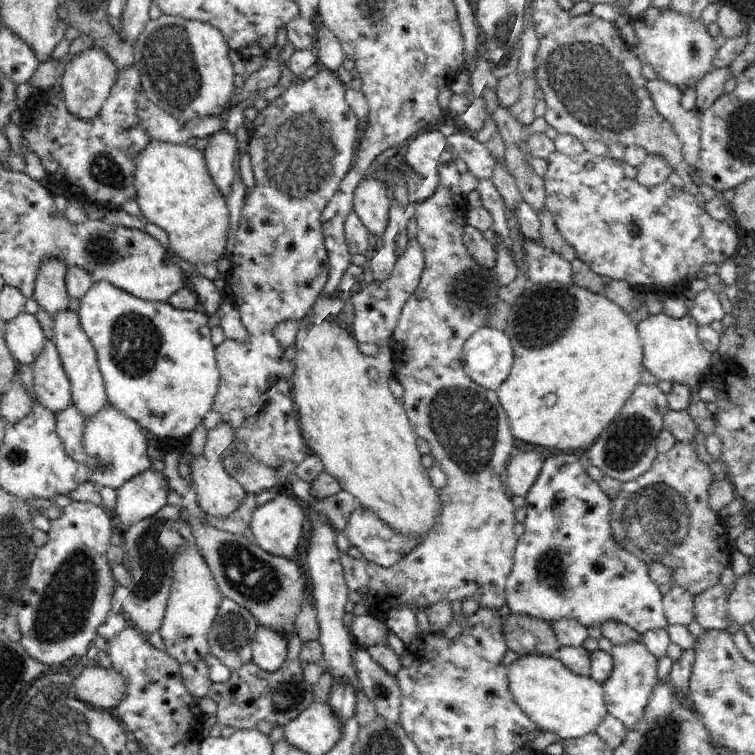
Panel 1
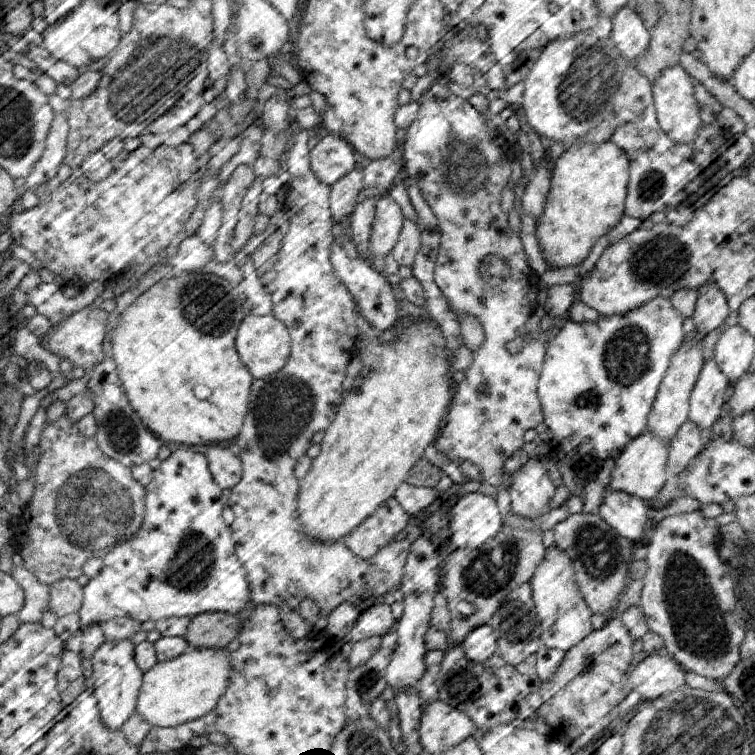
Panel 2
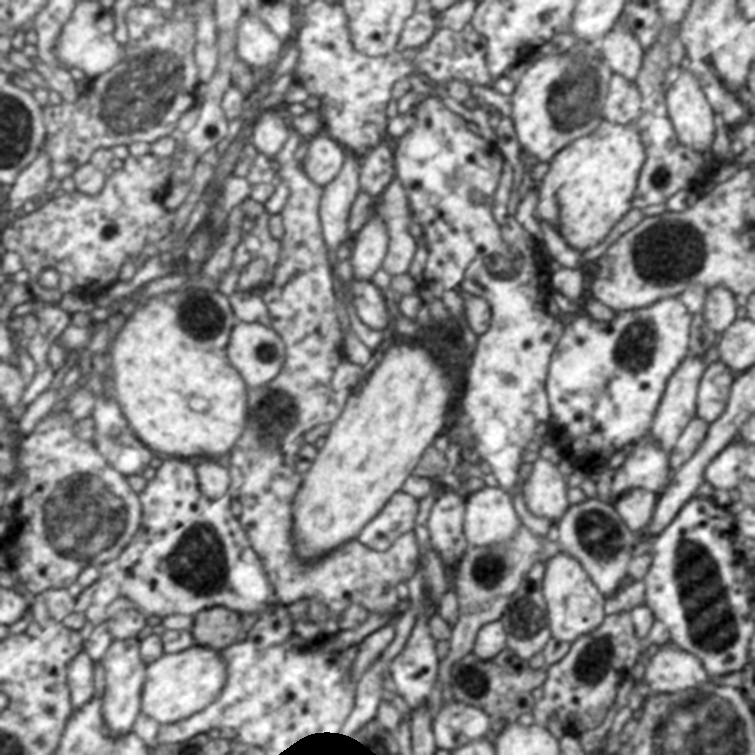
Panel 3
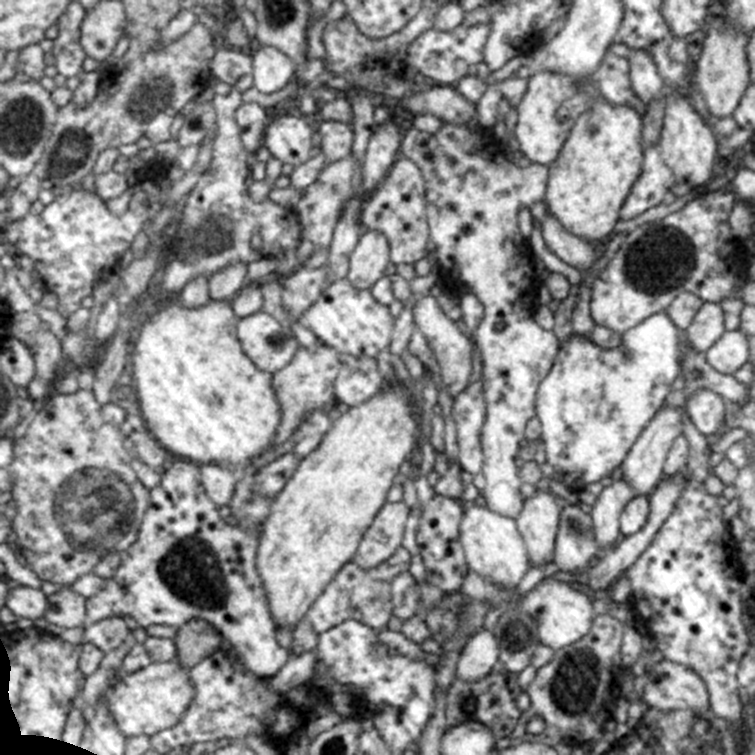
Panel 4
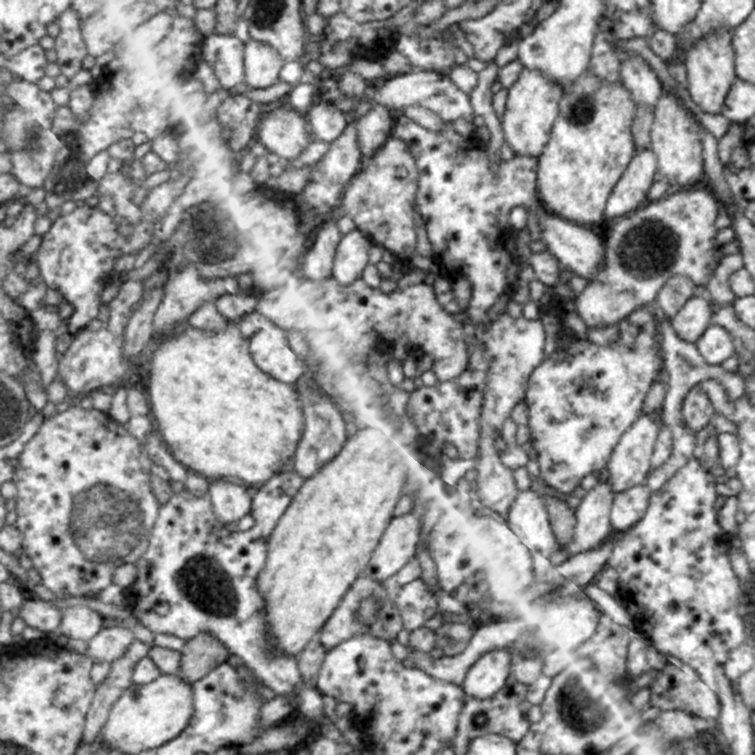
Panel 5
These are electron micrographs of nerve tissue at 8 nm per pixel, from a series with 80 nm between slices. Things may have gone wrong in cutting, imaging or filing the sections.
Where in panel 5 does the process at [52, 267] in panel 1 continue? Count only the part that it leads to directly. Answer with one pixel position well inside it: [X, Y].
[689, 323]

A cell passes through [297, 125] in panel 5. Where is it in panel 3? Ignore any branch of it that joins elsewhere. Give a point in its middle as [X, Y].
[270, 135]

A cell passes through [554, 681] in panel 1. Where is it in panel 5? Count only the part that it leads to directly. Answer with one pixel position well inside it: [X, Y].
[149, 715]

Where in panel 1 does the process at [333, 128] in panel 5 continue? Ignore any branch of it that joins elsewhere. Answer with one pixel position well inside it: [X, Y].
[428, 154]

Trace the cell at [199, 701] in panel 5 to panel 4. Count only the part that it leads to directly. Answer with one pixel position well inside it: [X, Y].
[232, 702]

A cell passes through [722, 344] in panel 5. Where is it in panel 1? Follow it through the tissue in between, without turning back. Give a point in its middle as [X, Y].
[24, 336]

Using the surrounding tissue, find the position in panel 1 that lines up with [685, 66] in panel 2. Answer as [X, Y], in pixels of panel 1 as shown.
[76, 55]

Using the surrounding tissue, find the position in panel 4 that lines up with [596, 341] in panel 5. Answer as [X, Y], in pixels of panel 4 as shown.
[607, 352]

